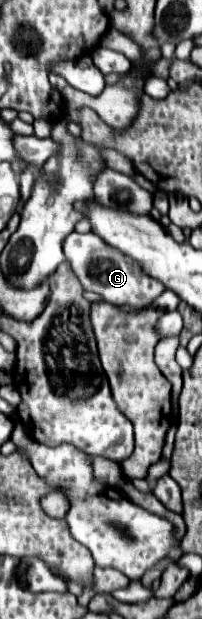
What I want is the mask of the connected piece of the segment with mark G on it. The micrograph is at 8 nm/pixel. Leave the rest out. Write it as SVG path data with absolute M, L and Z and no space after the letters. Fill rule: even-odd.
M72 231L64 241L64 255L66 255L66 261L72 265L72 271L80 279L84 291L94 291L112 305L148 307L160 293L166 291L166 287L158 283L158 279L146 275L146 271L142 271L142 267L138 267L134 259L110 247L104 239L100 239L92 231L90 233Z

